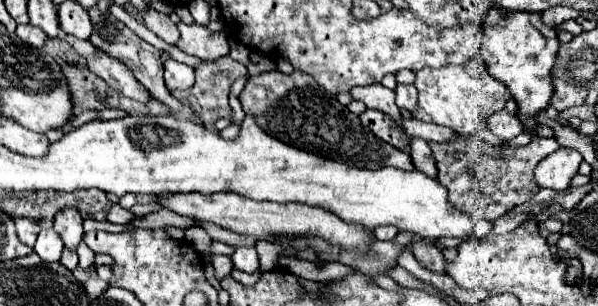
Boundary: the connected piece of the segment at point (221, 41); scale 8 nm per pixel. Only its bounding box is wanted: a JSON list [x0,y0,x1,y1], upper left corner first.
[176,23,228,61]

